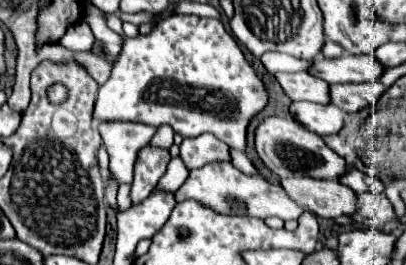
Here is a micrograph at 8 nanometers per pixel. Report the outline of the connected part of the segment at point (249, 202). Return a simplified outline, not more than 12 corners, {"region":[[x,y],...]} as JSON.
{"region":[[229,162],[193,170],[177,190],[219,214],[297,220],[281,186]]}

